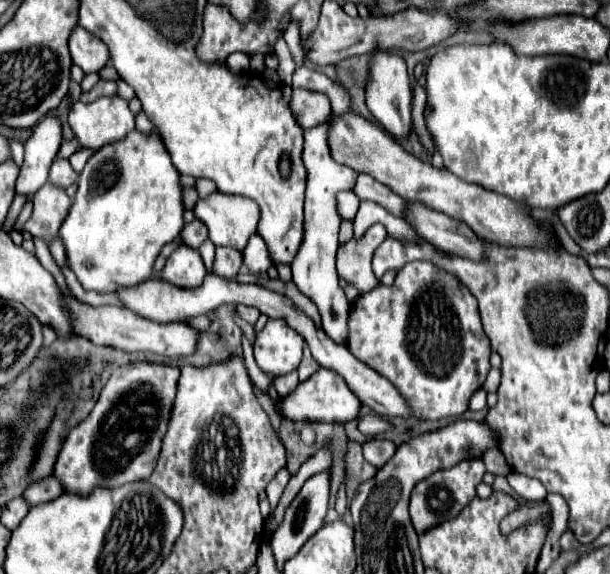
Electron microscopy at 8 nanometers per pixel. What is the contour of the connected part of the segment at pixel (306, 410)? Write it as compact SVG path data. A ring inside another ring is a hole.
M319 368L311 378L301 382L289 396L279 398L275 402L277 414L291 422L347 422L357 418L359 408L361 402L349 390L345 380L341 380L341 376L327 368Z

